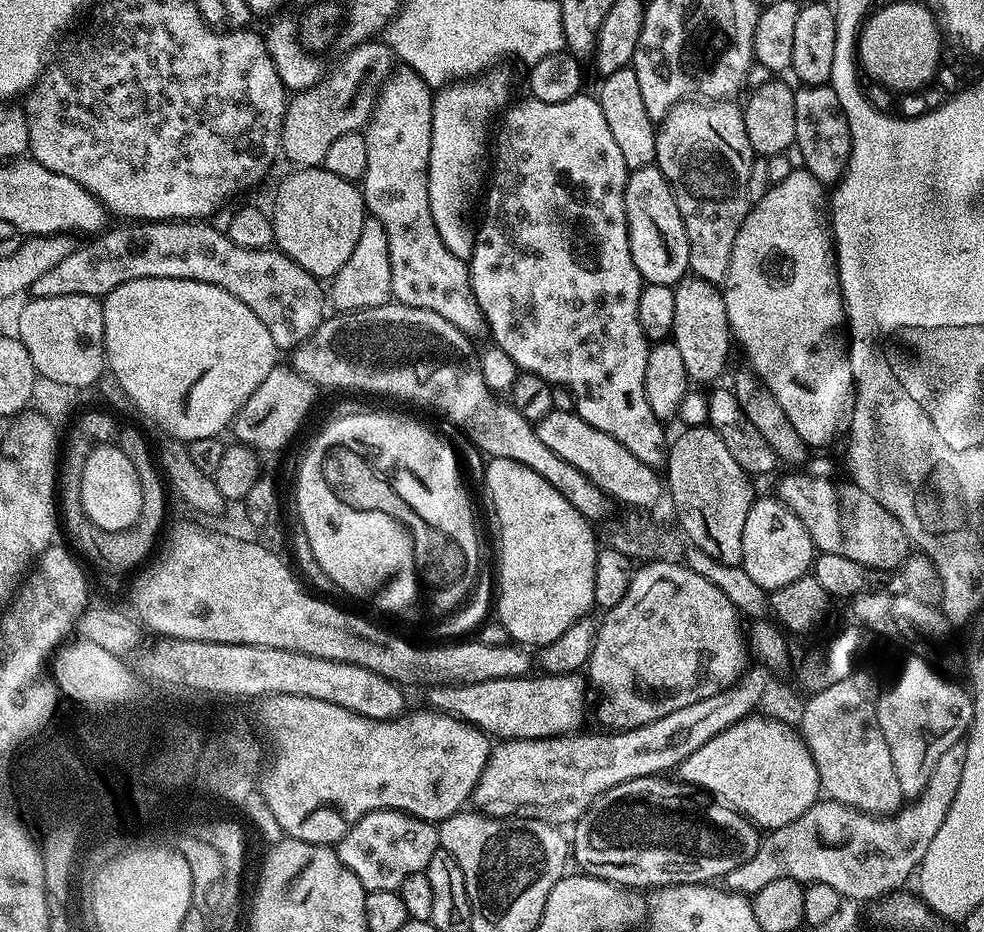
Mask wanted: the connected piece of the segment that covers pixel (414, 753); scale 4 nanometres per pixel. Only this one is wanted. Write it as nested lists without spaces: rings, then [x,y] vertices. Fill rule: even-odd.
[[[270,696],[263,701],[262,709],[267,713],[268,732],[274,738],[274,748],[277,751],[275,760],[276,769],[267,773],[263,778],[268,784],[263,787],[266,794],[266,806],[270,806],[274,818],[278,818],[278,826],[282,826],[285,837],[311,844],[328,845],[328,824],[320,824],[320,808],[328,808],[328,804],[336,804],[344,816],[357,816],[360,820],[367,812],[377,812],[383,808],[395,808],[397,812],[409,812],[423,820],[439,822],[450,818],[454,813],[461,811],[471,801],[472,792],[476,788],[482,770],[488,764],[488,755],[492,753],[493,741],[487,732],[459,720],[457,716],[450,716],[447,712],[427,710],[428,712],[405,711],[393,720],[375,720],[366,718],[362,714],[354,714],[342,706],[334,706],[330,702],[318,702],[318,698],[298,698],[297,696]]]

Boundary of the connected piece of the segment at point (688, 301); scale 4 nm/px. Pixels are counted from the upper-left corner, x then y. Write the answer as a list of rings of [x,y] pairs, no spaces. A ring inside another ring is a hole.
[[[691,274],[685,276],[684,279],[681,280],[679,284],[675,285],[675,288],[674,288],[674,326],[672,327],[672,334],[671,334],[670,340],[671,340],[671,343],[674,343],[678,346],[679,352],[682,353],[682,363],[684,363],[686,365],[686,374],[688,375],[689,381],[696,383],[696,380],[697,380],[697,382],[700,384],[708,384],[709,383],[708,385],[711,385],[713,382],[716,382],[716,381],[711,382],[711,380],[716,380],[719,378],[720,375],[723,374],[724,367],[726,367],[728,364],[728,351],[730,351],[731,348],[734,348],[734,337],[732,335],[732,329],[729,328],[729,326],[728,326],[728,315],[726,314],[726,302],[724,301],[724,293],[723,293],[723,291],[721,291],[721,289],[719,287],[717,287],[717,285],[711,284],[711,282],[709,282],[708,280],[703,280],[700,276],[693,276]]]

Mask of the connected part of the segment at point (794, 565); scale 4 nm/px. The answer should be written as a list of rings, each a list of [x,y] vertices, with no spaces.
[[[775,498],[753,499],[750,514],[746,514],[746,530],[742,530],[743,570],[766,590],[790,586],[798,578],[809,575],[814,564],[814,549],[806,526],[787,506]]]

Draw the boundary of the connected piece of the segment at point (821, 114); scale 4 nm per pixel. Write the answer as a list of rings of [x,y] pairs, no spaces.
[[[813,84],[795,89],[794,98],[794,148],[800,151],[803,167],[814,178],[818,178],[825,186],[832,186],[844,177],[848,169],[852,153],[852,135],[846,122],[846,114],[842,110],[842,102],[838,102],[838,94],[828,84]]]

